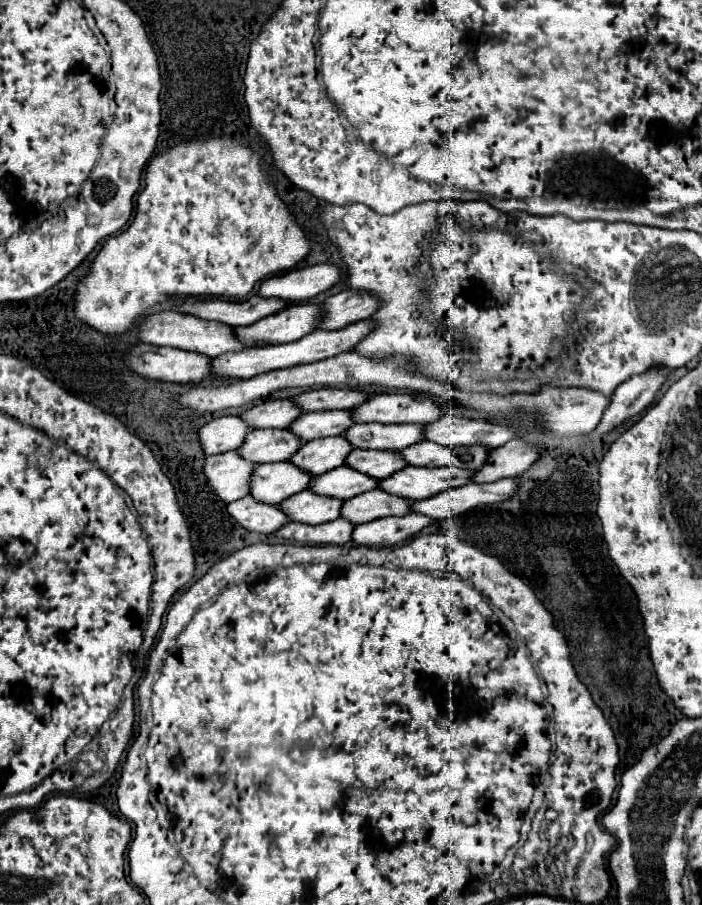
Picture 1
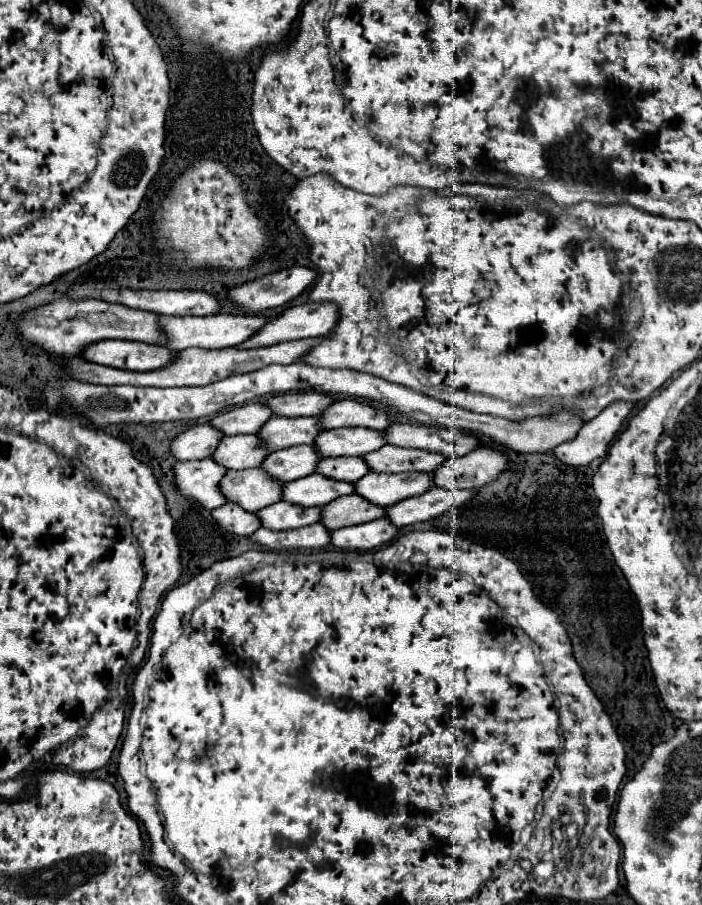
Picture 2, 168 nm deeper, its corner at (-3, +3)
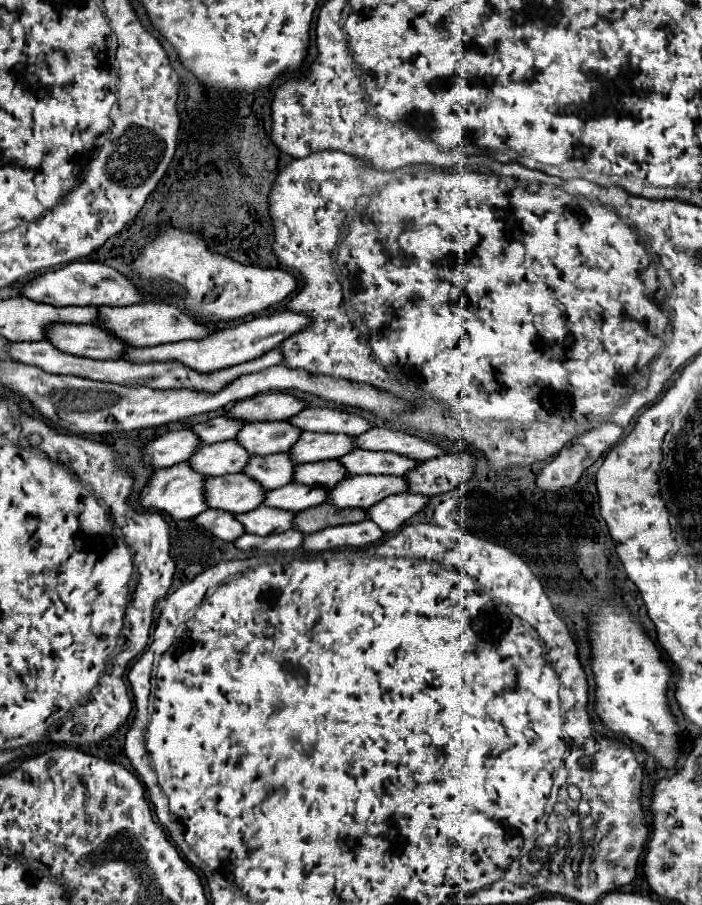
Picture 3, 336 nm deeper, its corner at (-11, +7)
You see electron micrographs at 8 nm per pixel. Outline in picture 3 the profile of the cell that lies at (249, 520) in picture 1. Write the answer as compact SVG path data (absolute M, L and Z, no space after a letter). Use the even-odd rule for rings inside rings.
M208 509L194 519L202 529L212 531L216 537L224 541L236 541L244 533L244 525L236 519L234 513L226 513L222 509Z

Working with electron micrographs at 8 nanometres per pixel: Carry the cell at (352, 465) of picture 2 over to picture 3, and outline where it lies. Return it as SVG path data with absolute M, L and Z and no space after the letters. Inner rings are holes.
M338 459L298 465L294 471L294 481L312 485L312 487L324 487L324 489L332 489L346 477L348 477L348 471Z

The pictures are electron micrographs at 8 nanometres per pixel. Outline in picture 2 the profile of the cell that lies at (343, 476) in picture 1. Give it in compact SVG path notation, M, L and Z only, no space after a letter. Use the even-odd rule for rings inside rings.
M318 473L282 485L282 501L300 507L324 507L348 493L354 493L354 487L350 483L332 481L328 477L320 477Z

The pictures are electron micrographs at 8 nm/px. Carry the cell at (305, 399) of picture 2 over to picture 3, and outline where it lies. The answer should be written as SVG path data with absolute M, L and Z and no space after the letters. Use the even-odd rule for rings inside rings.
M260 393L236 403L228 415L244 421L286 421L304 407L308 407L308 403L290 393Z

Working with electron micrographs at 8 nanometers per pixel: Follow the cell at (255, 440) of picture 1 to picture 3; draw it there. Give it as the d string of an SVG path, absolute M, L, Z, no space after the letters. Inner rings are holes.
M230 439L212 445L202 445L196 451L196 457L190 459L190 465L194 465L194 469L204 473L206 477L214 477L240 473L244 465L248 465L250 457L252 455L236 439Z

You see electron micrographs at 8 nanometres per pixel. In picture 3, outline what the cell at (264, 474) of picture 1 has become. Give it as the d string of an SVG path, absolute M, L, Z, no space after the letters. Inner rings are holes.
M246 473L206 479L206 501L210 509L246 513L264 503L264 487Z

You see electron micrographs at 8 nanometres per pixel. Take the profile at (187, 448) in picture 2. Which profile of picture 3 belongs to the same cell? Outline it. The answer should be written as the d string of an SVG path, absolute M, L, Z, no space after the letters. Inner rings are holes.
M192 429L168 431L146 445L144 461L154 467L172 467L180 461L188 461L200 445L202 441Z

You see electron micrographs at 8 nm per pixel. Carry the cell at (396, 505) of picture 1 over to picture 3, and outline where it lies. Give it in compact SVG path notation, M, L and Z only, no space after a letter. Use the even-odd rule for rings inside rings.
M330 503L318 505L316 509L306 509L296 513L296 521L294 527L304 529L304 533L316 533L320 529L332 527L332 525L346 525L346 523L360 523L368 519L368 513L364 513L366 509L358 509L358 507L336 507Z

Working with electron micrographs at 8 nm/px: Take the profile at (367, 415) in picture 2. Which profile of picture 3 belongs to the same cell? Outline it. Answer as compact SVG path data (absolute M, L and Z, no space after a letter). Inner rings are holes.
M306 407L304 413L298 413L288 421L302 431L316 431L316 433L362 435L364 431L372 429L372 423L368 423L362 415L332 407Z

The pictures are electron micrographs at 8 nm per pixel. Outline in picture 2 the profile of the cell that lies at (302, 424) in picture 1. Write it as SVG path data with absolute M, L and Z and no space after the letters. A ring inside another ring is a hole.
M270 417L270 421L256 433L268 449L286 449L294 445L312 445L314 437L320 433L316 417Z

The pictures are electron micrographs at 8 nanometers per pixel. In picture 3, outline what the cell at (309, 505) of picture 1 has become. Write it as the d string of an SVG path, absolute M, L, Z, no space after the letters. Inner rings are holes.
M258 507L248 513L236 515L236 519L244 525L246 533L256 535L270 535L270 533L282 533L294 527L296 513L286 513L284 509L272 509L272 507Z

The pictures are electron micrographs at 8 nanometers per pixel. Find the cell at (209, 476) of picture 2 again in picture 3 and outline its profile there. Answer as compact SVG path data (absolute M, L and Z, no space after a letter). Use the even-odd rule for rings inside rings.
M188 461L176 463L168 469L158 469L154 473L154 477L150 479L150 483L144 487L140 501L146 509L156 509L160 513L168 513L172 519L192 519L198 513L206 511L206 477L202 473L198 473L196 469L192 469L192 465Z

